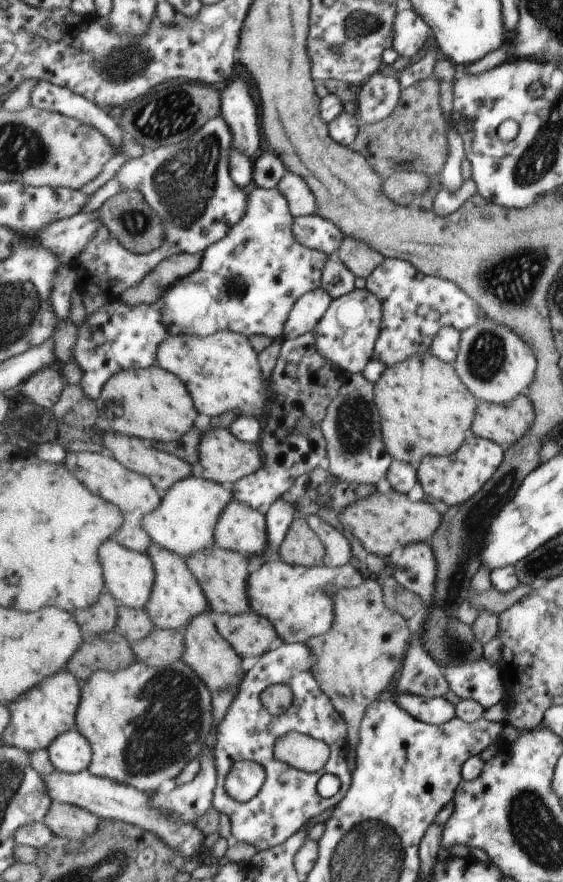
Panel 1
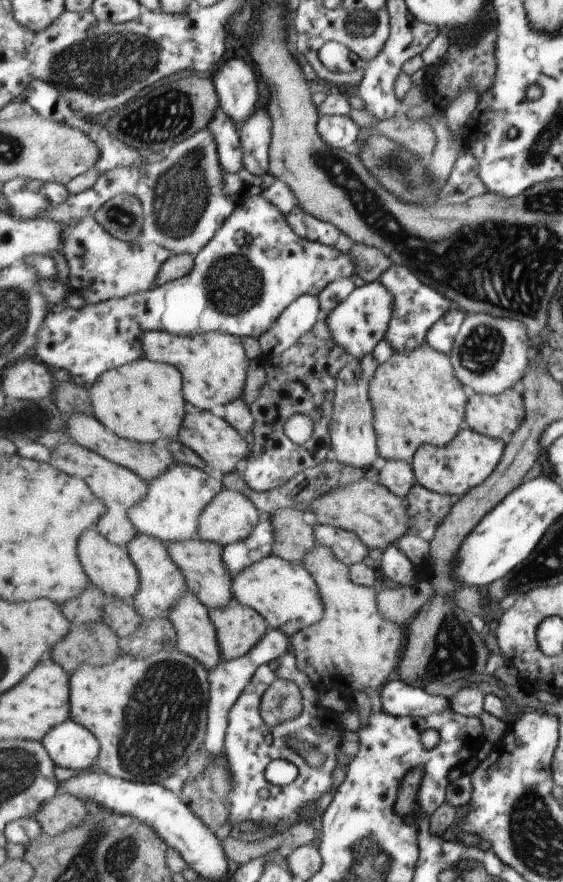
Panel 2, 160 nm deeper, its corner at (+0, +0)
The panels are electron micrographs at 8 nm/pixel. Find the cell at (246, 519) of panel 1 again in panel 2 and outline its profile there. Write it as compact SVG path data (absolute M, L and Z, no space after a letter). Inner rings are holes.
M225 487L199 518L198 537L227 547L247 540L263 518L245 494Z

